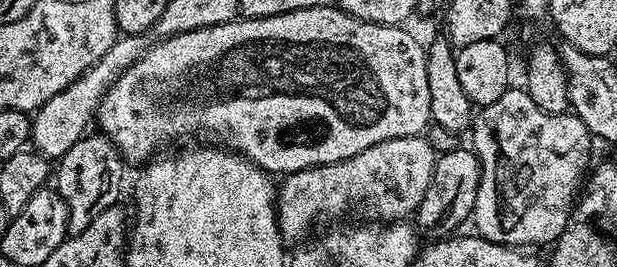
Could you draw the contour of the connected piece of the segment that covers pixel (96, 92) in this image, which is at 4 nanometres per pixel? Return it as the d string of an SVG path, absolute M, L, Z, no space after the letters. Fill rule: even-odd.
M142 34L116 37L109 52L105 52L105 56L97 60L97 64L90 66L80 78L73 80L73 84L69 84L69 88L57 92L53 100L49 100L34 111L31 118L30 145L48 160L57 160L65 156L65 152L69 152L69 148L73 148L73 144L77 144L77 140L88 133L87 125L90 122L92 125L99 102L105 96L107 89L114 84L121 72L125 72L125 68L129 68L143 55L148 45L148 39Z

